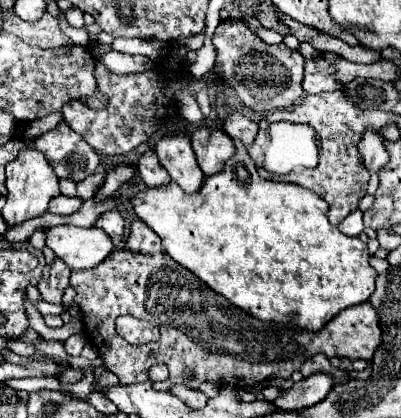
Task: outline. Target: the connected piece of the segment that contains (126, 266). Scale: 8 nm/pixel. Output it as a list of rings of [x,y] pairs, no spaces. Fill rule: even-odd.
[[[116,248],[96,268],[72,272],[70,286],[76,290],[74,302],[82,310],[84,338],[98,350],[104,368],[114,372],[122,386],[146,382],[146,364],[164,362],[170,370],[170,378],[152,384],[152,388],[162,392],[170,392],[172,384],[182,384],[182,368],[192,368],[196,372],[196,380],[188,384],[190,388],[198,388],[202,382],[248,388],[268,378],[290,378],[308,356],[320,352],[328,358],[372,360],[382,344],[380,316],[370,302],[346,308],[320,332],[262,322],[210,290],[198,276],[174,262],[166,252],[142,254]],[[118,316],[134,316],[156,324],[160,328],[160,340],[132,346],[122,338],[114,338],[114,322]]]

